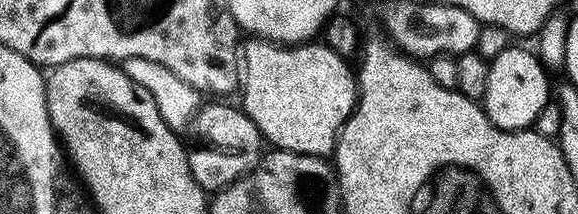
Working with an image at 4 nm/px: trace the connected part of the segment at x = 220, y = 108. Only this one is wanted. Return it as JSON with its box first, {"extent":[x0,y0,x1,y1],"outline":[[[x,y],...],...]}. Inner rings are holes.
{"extent":[188,103,263,193],"outline":[[[225,103],[204,104],[200,108],[199,112],[195,114],[195,120],[192,122],[189,141],[199,141],[199,145],[188,144],[188,163],[190,163],[190,169],[195,181],[207,193],[218,192],[239,177],[243,177],[244,174],[255,168],[263,153],[263,150],[261,151],[263,140],[256,124],[244,115],[242,108]]]}

